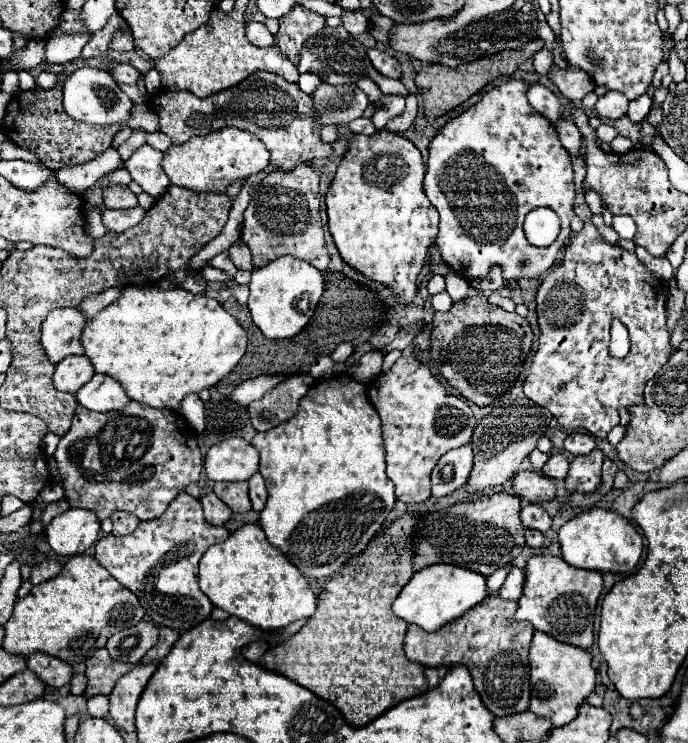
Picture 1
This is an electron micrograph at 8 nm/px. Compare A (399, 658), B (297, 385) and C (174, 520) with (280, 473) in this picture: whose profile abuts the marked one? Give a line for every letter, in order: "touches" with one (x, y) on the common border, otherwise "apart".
A: touches (354, 555)
B: touches (293, 414)
C: apart

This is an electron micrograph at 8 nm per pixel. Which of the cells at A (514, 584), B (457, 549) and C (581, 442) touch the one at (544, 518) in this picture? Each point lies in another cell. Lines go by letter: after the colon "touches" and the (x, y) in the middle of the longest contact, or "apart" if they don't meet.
A: apart
B: touches (520, 517)
C: apart

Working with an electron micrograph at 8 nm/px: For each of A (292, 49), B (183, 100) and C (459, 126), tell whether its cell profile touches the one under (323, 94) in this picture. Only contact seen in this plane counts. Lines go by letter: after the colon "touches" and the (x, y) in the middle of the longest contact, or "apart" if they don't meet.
A: apart
B: touches (313, 112)
C: apart

